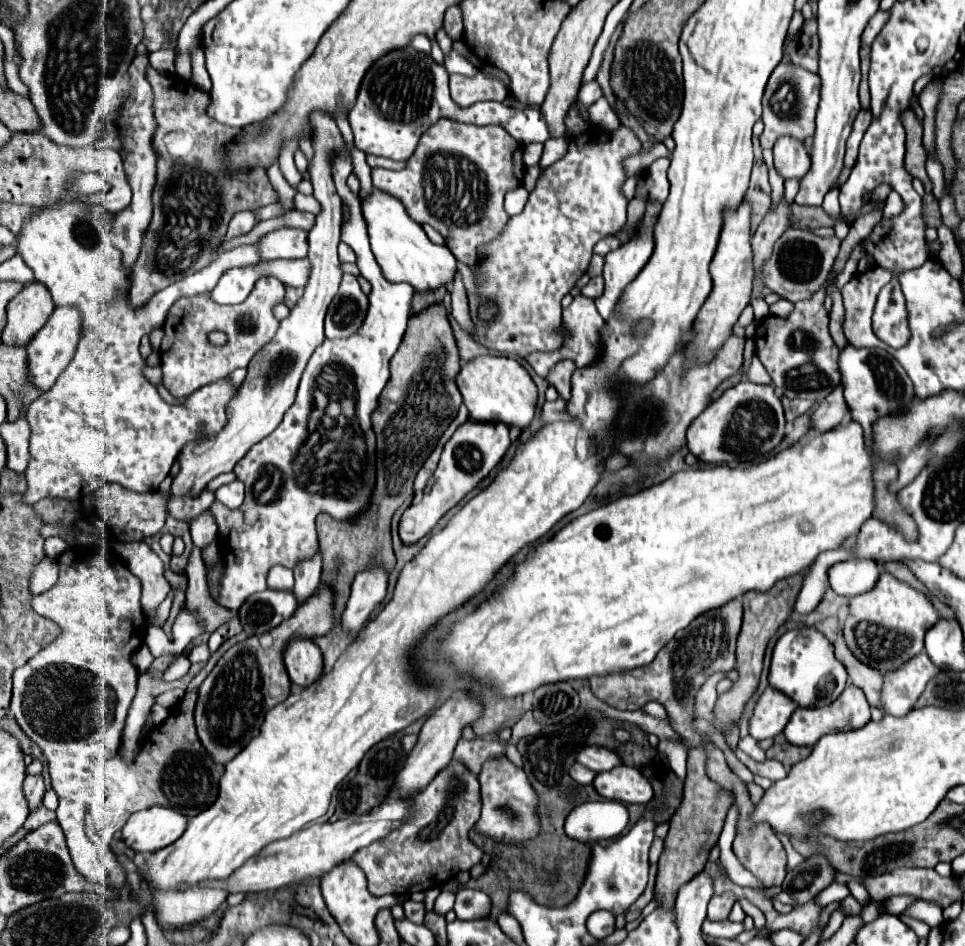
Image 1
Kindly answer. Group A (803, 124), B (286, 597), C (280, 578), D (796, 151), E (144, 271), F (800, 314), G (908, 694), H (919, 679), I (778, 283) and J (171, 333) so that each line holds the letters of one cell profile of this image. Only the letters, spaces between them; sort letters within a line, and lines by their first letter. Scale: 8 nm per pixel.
A
B
C
D
E
F
G H
I
J

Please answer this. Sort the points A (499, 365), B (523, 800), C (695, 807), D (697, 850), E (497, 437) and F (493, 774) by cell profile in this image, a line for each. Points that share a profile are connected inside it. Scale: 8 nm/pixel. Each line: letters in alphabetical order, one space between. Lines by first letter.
A
B F
C D
E

